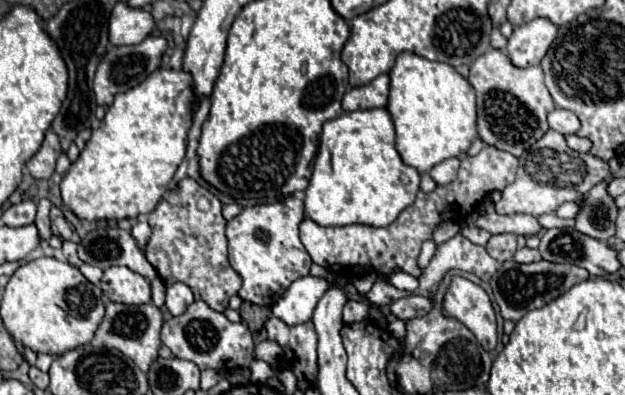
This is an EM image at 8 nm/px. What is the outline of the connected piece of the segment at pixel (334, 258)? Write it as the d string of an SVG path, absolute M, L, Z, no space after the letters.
M485 145L479 155L467 157L461 161L459 175L445 189L437 187L431 193L417 193L417 199L411 207L407 207L391 227L369 227L369 225L347 225L347 227L321 227L315 221L305 219L301 223L301 243L305 245L313 263L325 267L333 275L349 275L353 273L383 273L389 275L393 271L405 271L413 277L421 277L421 269L417 267L417 257L421 245L433 237L435 227L445 221L463 221L467 219L475 205L483 201L483 197L495 187L507 187L513 183L517 173L517 159L511 153L501 153L499 149L489 149Z

